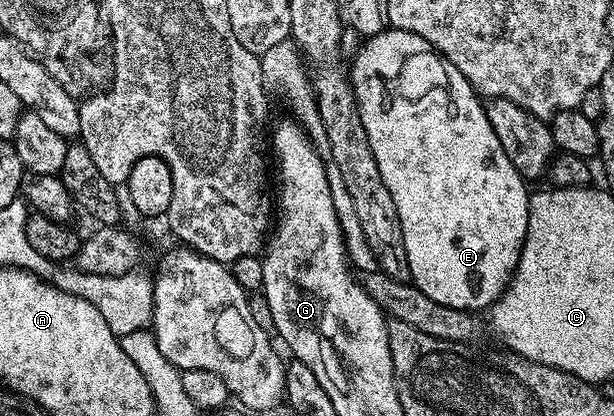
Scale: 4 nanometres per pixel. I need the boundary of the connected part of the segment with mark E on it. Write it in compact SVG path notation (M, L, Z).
M385 27L380 33L367 38L364 46L356 53L356 58L350 61L350 80L356 102L360 104L362 127L366 127L366 135L370 139L370 147L374 151L374 159L378 163L378 171L382 175L382 183L386 183L386 191L390 191L390 199L394 199L394 207L398 211L398 219L402 223L406 255L410 263L411 284L422 291L422 295L430 295L434 303L443 303L445 307L466 309L469 311L487 310L498 301L504 293L504 288L512 280L512 273L518 267L518 259L522 255L522 247L526 239L528 226L529 186L520 172L510 163L502 143L498 143L498 135L494 135L494 127L490 127L490 119L485 102L472 84L436 50L422 35L414 35L410 31Z

